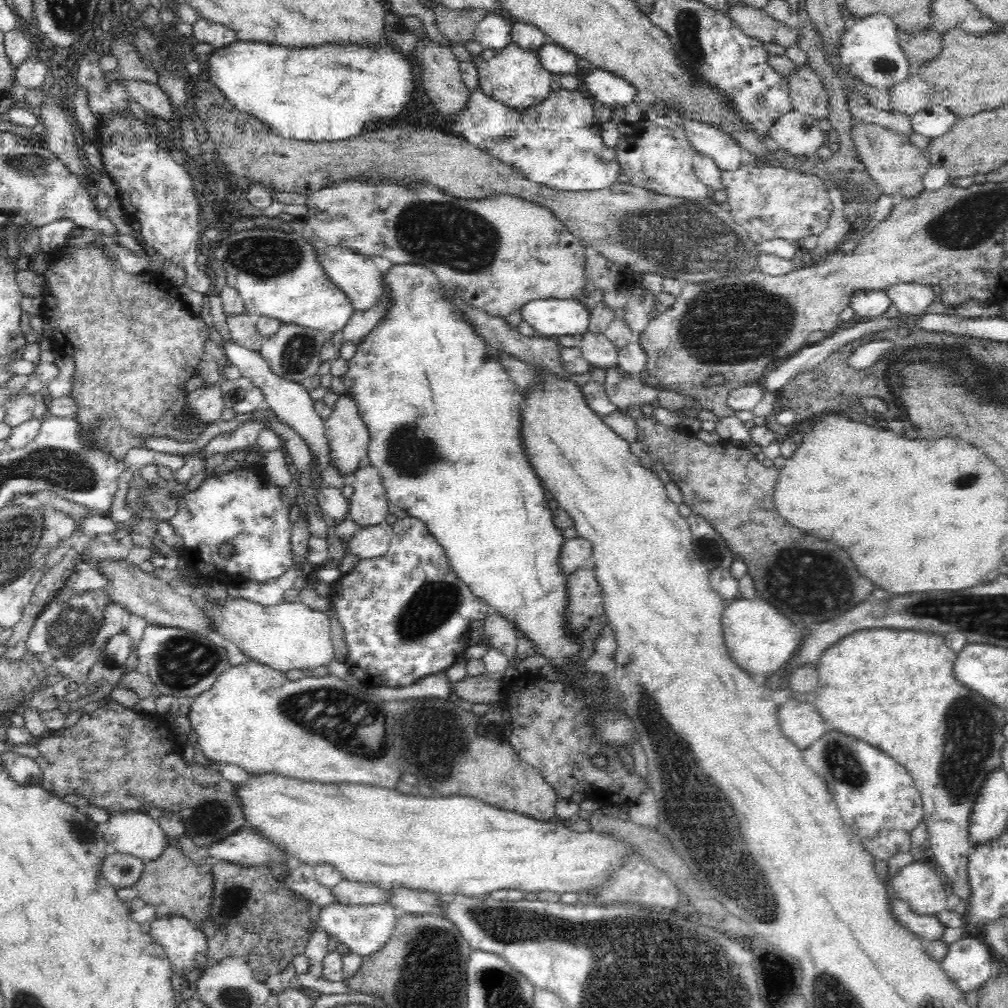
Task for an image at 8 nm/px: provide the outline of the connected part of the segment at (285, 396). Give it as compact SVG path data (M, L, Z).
M229 340L224 344L226 351L226 357L228 357L228 363L232 364L242 373L242 377L250 379L253 384L263 393L264 407L269 412L272 412L278 419L289 427L292 427L310 447L312 456L317 456L323 468L323 486L328 487L340 487L342 488L350 479L340 477L328 462L330 462L328 441L325 437L325 426L323 425L323 419L316 413L314 409L315 402L310 397L309 391L302 386L299 382L289 381L276 375L269 367L268 364L262 359L259 352L250 351L238 344Z

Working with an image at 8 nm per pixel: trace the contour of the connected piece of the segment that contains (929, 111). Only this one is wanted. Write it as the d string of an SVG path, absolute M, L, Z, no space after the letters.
M930 104L923 111L913 114L910 118L913 133L920 134L928 139L944 136L950 125L957 119L957 116L946 110L946 107Z

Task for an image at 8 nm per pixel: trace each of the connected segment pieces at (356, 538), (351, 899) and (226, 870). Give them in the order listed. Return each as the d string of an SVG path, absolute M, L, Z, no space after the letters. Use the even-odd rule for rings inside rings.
M392 520L359 529L348 538L348 552L359 559L382 556L388 549L392 538Z
M346 879L328 889L335 902L341 905L373 905L386 902L388 898L387 891L382 888Z
M220 861L214 864L211 874L213 893L208 914L198 924L208 942L206 958L210 965L236 956L242 958L253 970L256 980L262 983L270 976L281 976L294 957L305 953L309 938L317 928L308 916L310 901L284 887L268 866L245 868ZM264 882L268 882L268 890L254 890L256 884L262 886Z

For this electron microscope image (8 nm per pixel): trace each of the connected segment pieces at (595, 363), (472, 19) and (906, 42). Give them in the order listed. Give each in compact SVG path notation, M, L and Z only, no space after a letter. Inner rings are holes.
M588 332L583 336L582 343L578 346L583 358L592 368L616 366L618 362L618 350L605 334L592 334Z
M466 8L465 10L456 10L456 12L444 10L442 12L442 18L440 18L440 12L436 12L435 18L438 18L438 26L442 26L442 30L450 32L450 34L442 34L446 40L456 42L456 44L462 44L462 42L468 42L474 39L473 34L476 25L487 14L488 12L484 12L483 10Z
M934 28L918 35L898 29L897 35L900 46L908 59L911 72L917 72L922 64L938 58L942 52L943 35Z

